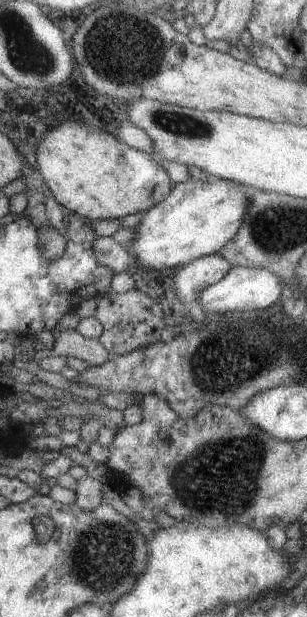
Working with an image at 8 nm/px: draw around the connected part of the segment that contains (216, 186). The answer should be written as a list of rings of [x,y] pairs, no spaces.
[[[210,175],[206,182],[190,177],[186,182],[173,184],[168,196],[145,210],[132,231],[127,248],[134,262],[149,271],[176,269],[191,260],[218,252],[239,229],[248,192],[232,188],[228,181]]]

